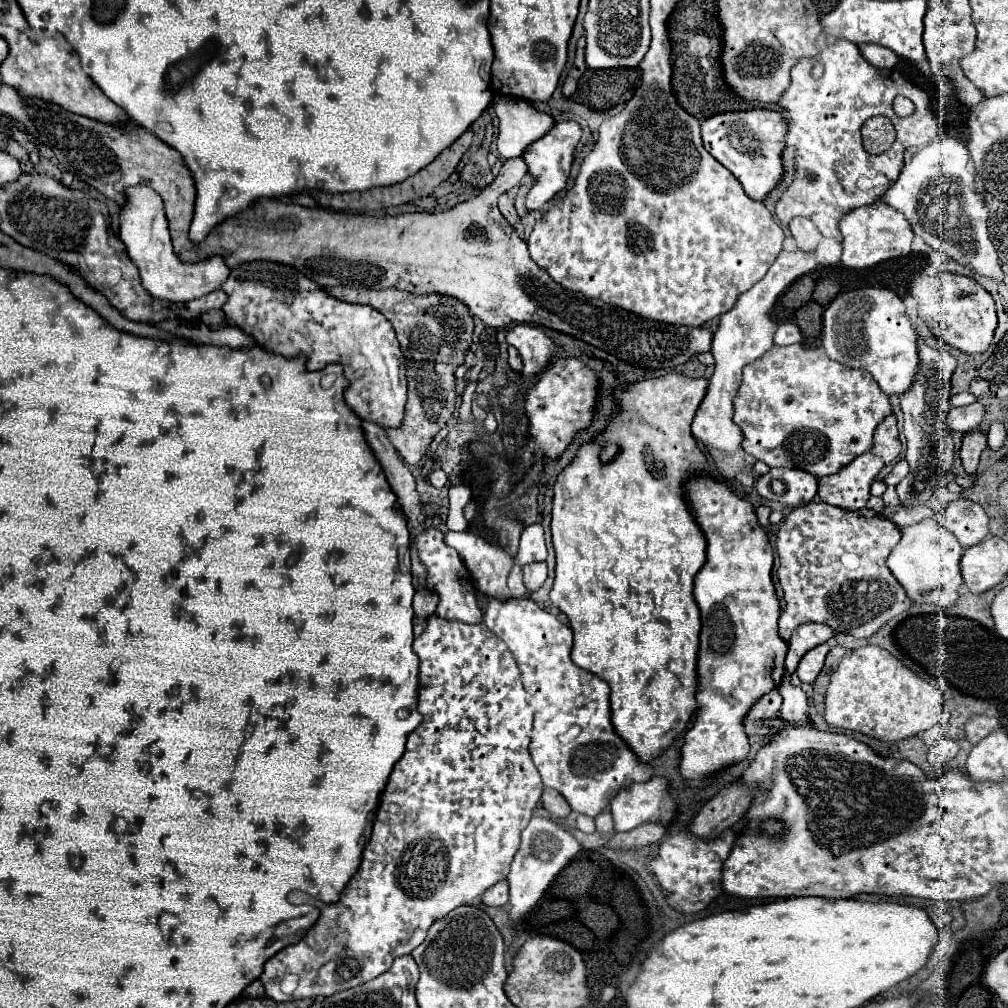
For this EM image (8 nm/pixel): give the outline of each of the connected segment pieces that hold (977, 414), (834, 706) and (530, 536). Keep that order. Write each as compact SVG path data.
M976 401L968 407L952 407L948 413L948 427L952 431L970 433L980 427L982 419L984 419L984 407Z
M866 645L850 651L842 659L838 669L832 673L830 685L824 697L824 719L830 727L862 733L862 735L880 739L884 743L894 743L900 739L914 737L922 731L928 731L940 721L940 711L942 711L942 695L936 691L936 687L920 679L914 671L904 667L890 653L884 653L884 649L876 645Z
M528 525L520 537L520 549L514 557L514 563L528 565L534 561L546 561L546 545L544 545L544 531L542 525Z

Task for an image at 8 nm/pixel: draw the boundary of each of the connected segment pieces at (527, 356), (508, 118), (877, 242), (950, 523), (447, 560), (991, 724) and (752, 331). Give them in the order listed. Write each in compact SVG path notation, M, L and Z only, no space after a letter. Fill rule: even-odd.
M514 325L508 331L506 341L518 349L520 357L524 359L522 375L530 377L546 369L552 355L556 353L556 345L536 327L530 325Z
M498 97L494 105L496 117L500 119L498 153L502 159L522 157L524 149L546 135L554 127L554 119L548 113L538 113L528 101Z
M876 201L866 207L858 207L850 213L846 213L840 221L840 231L844 235L844 253L842 253L842 265L848 269L866 269L874 267L876 263L904 257L910 253L910 243L912 243L912 229L904 215L884 201Z
M968 499L952 501L946 509L942 525L958 539L964 549L984 541L988 535L988 515L978 503Z
M428 527L416 537L416 547L418 547L420 559L428 567L428 589L440 597L440 605L438 605L436 613L444 619L458 619L462 623L480 623L482 611L474 597L472 579L468 577L468 569L464 567L456 549L446 545L444 533L438 527Z
M998 712L997 717L986 717L986 715L976 715L976 717L970 717L964 725L964 733L966 733L966 739L976 745L980 743L984 737L988 737L992 731L996 731L1000 727L1000 718Z
M782 251L768 273L746 293L740 295L736 307L720 317L718 331L712 339L712 355L716 359L716 371L710 379L710 389L706 397L702 399L696 417L692 421L692 435L704 445L712 445L716 449L734 453L742 445L742 433L732 421L732 397L736 395L736 389L740 387L740 369L752 361L756 361L760 355L764 355L774 343L772 333L776 331L776 323L768 315L774 307L778 295L800 275L812 271L816 267L814 253L788 253Z

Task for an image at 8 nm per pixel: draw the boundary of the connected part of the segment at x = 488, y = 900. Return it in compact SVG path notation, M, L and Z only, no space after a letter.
M500 881L482 895L482 903L488 907L504 907L508 903L508 883Z

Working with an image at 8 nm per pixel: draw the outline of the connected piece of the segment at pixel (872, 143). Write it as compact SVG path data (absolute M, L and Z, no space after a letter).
M872 117L862 127L864 149L872 155L880 155L886 151L894 141L894 127L886 117Z

